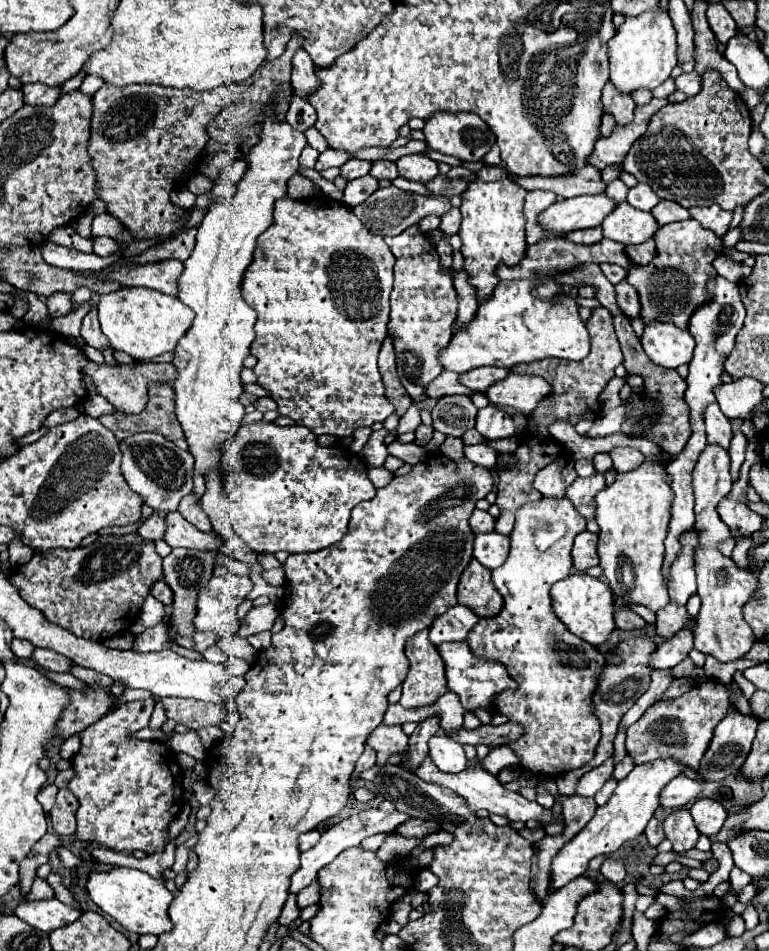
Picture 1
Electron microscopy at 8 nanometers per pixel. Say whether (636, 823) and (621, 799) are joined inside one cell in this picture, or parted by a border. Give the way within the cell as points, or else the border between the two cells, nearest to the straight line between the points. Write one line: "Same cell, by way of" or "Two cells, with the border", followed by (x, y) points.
Same cell, by way of (630, 811)

